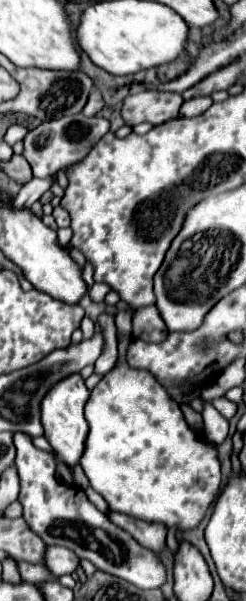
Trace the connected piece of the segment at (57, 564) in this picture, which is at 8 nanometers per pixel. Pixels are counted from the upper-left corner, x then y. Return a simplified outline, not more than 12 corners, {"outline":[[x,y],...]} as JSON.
{"outline":[[46,546],[44,566],[56,578],[72,574],[80,558],[62,546]]}

